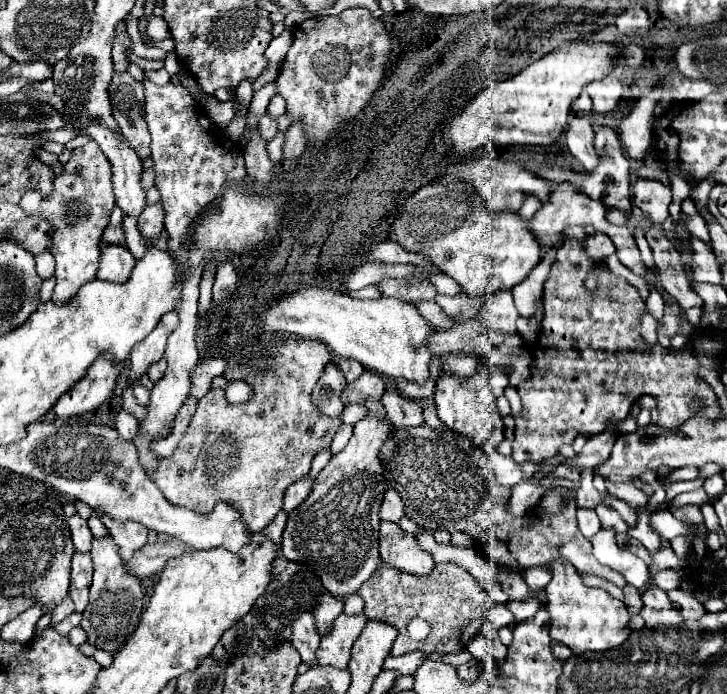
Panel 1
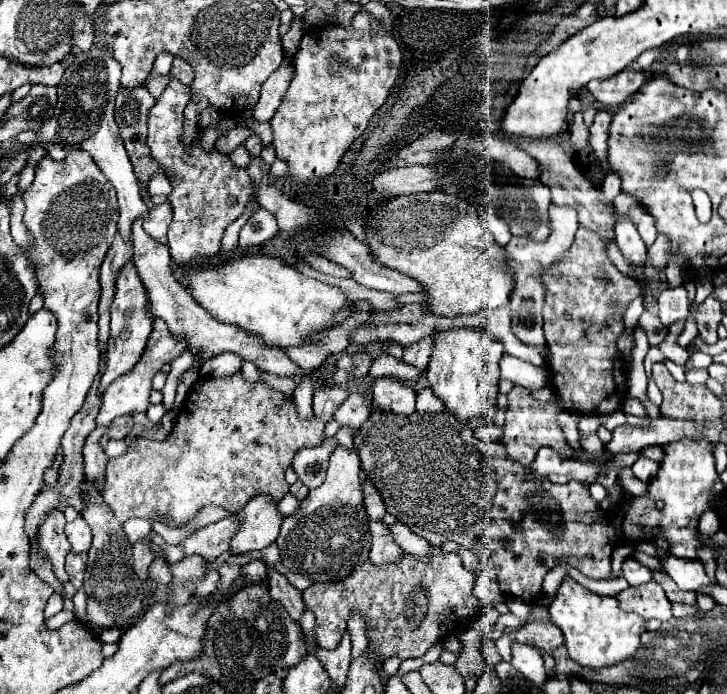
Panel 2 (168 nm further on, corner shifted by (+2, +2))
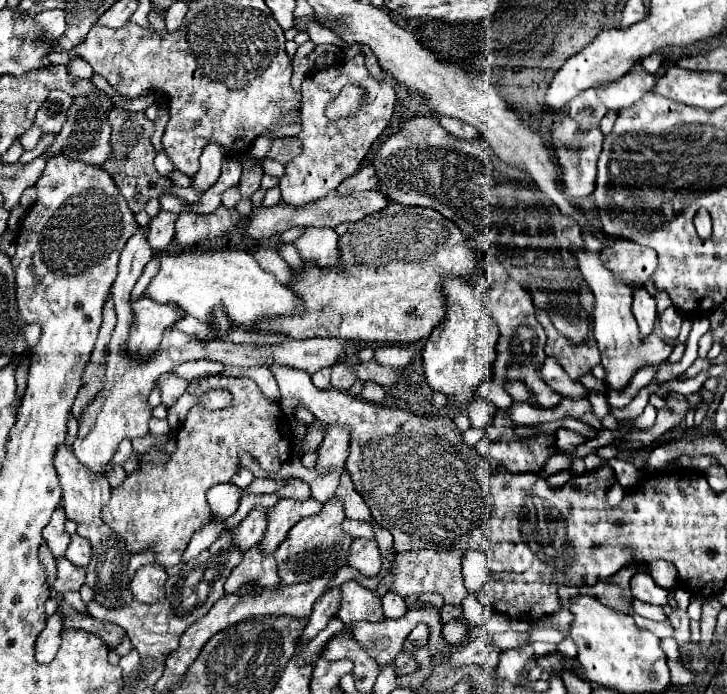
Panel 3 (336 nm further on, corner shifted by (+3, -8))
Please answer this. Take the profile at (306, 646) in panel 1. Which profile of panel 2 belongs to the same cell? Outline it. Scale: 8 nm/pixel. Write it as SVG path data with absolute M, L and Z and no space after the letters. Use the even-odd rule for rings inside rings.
M267 568L267 574L269 574L269 594L285 606L285 610L293 620L299 620L305 610L301 592L275 568Z

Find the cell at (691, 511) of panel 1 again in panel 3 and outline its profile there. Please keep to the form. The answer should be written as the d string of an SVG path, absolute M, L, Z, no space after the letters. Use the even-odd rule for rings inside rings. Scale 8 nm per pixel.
M560 427L555 435L559 454L564 456L572 455L575 448L587 440L586 437L567 427Z

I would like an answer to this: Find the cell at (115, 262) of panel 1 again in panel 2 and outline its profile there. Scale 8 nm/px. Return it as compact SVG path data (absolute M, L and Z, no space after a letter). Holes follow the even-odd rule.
M129 260L125 264L125 270L121 270L121 274L117 278L117 294L111 304L111 336L109 336L109 348L107 348L107 366L105 366L105 374L101 378L101 386L99 386L101 392L115 378L125 374L141 358L145 344L149 340L149 334L153 330L153 318L155 316L149 310L147 290L143 286L143 282L139 280L133 262Z

